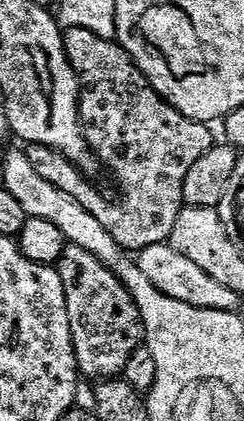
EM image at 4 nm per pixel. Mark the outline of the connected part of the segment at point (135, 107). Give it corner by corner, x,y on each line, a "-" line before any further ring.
69,29
62,36
62,45
66,50
66,57
70,62
70,68
74,71
75,77
78,79
78,120
82,123
82,133
86,136
86,141
90,146
91,151
97,156
97,162
101,164
103,168
105,166
108,170
114,174
114,183
118,186
118,199
109,199
106,195
101,195
98,191
93,191
92,188
86,187
80,194
80,202
83,209
86,210
94,218
95,224
110,234
110,239
114,243
119,243
126,251
131,253
137,253
148,249
152,245
157,243
166,243
169,240
172,229
176,225
176,217
180,217
182,208
184,206
182,202
182,194
184,193
184,177
188,177
188,169
192,169
192,165
196,165
196,161
200,161
200,157
204,157
204,153
208,153
210,148
215,146
216,135
214,135
209,126
205,123
197,123
192,121
188,117
184,117
179,111
173,107
170,103
167,103
153,87
147,79
142,76
142,72
138,70
138,67
130,60
130,54
118,46
117,42
101,39
96,37
96,33
88,33
88,29

